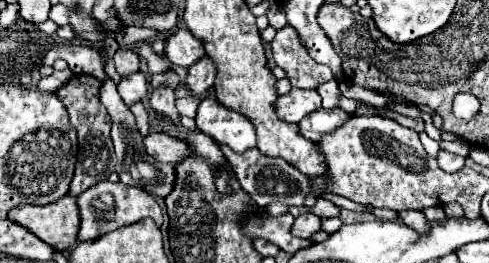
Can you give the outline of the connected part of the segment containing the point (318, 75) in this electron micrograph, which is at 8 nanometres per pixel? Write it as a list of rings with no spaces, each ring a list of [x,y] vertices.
[[[284,27],[276,33],[272,41],[272,57],[276,65],[286,71],[286,79],[292,83],[292,87],[316,89],[318,85],[334,79],[326,65],[316,63],[306,53],[292,27]]]

